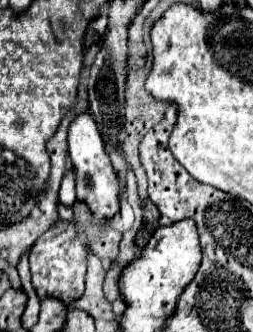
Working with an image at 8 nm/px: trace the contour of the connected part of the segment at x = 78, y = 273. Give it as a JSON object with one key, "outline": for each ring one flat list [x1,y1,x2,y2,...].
{"outline":[[60,223,58,227,44,233,30,249,30,271,32,271,32,285,38,297,56,297,64,305,76,301,84,291,84,275,86,275,86,243,78,239,74,227,70,223]]}

